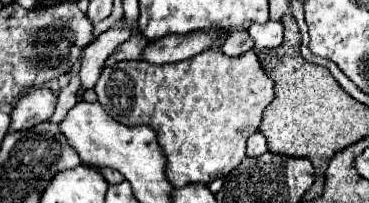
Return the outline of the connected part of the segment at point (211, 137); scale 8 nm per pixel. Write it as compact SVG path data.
M207 49L191 59L153 65L147 61L121 61L111 75L101 75L95 93L105 111L125 125L147 123L155 129L161 151L167 159L165 175L173 187L185 183L211 183L233 171L245 159L245 141L259 129L263 109L273 101L273 81L263 73L255 51L239 57L223 55L219 49Z

